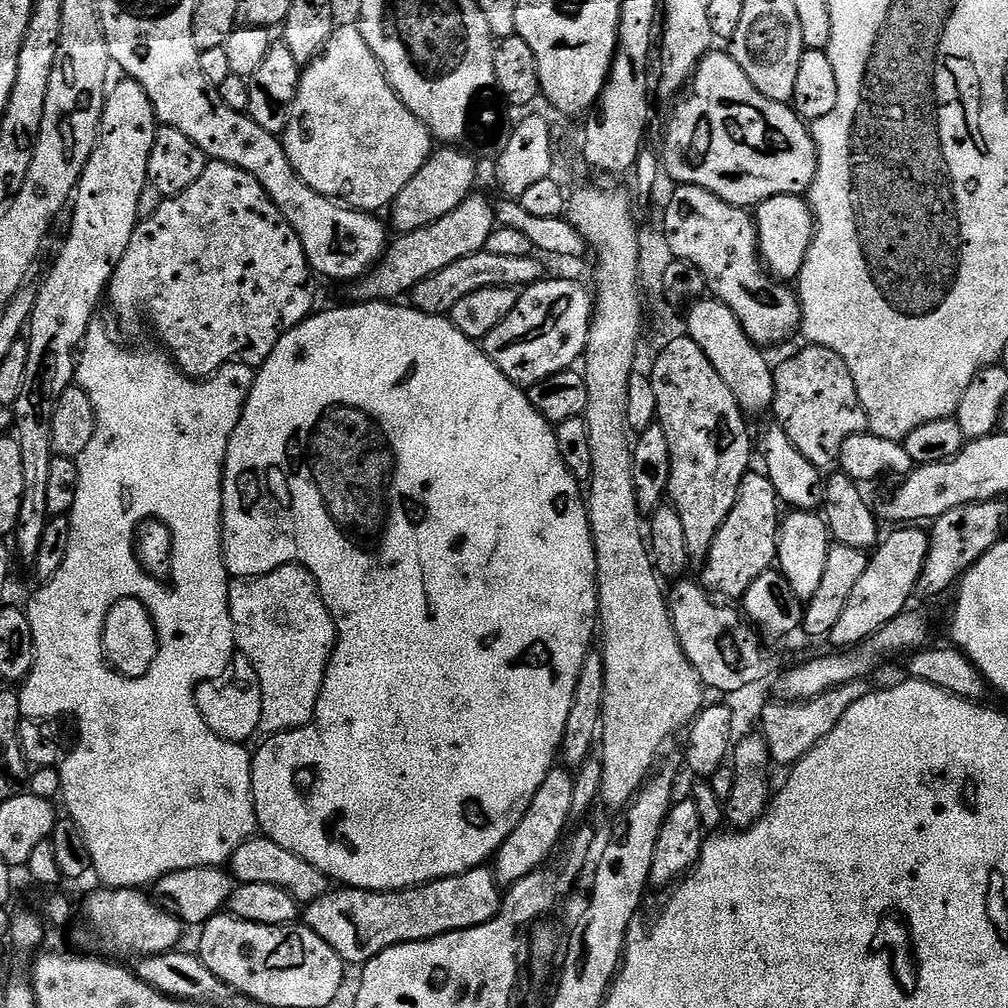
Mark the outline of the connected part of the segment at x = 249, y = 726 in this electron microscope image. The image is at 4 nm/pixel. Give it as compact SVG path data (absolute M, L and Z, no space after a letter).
M239 652L233 656L227 678L220 683L202 683L195 692L196 709L202 714L211 732L224 741L244 744L259 733L262 720L262 686L250 660Z

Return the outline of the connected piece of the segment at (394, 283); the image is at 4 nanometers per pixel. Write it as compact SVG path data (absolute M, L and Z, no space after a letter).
M479 194L468 196L453 212L446 214L446 218L430 222L430 226L422 226L422 230L397 235L389 243L380 263L373 266L367 276L361 276L351 285L351 299L356 302L399 301L399 296L403 292L404 295L411 293L412 287L422 282L422 278L438 274L438 270L450 266L450 262L458 262L458 258L470 258L470 254L485 251L495 227L497 223L493 201Z

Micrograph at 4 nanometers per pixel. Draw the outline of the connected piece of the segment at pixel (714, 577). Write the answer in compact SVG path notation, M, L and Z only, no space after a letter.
M749 470L740 483L734 510L726 514L726 522L722 522L718 534L714 534L710 554L703 562L704 591L728 602L743 601L746 590L754 586L754 581L762 578L762 574L773 571L781 519L782 505L774 486L770 486L770 478L763 471Z

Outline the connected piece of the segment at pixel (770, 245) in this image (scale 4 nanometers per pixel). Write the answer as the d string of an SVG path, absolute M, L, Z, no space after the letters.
M775 196L766 198L754 209L754 219L760 239L760 259L775 279L792 282L797 279L806 262L806 254L816 233L812 205L804 196Z

